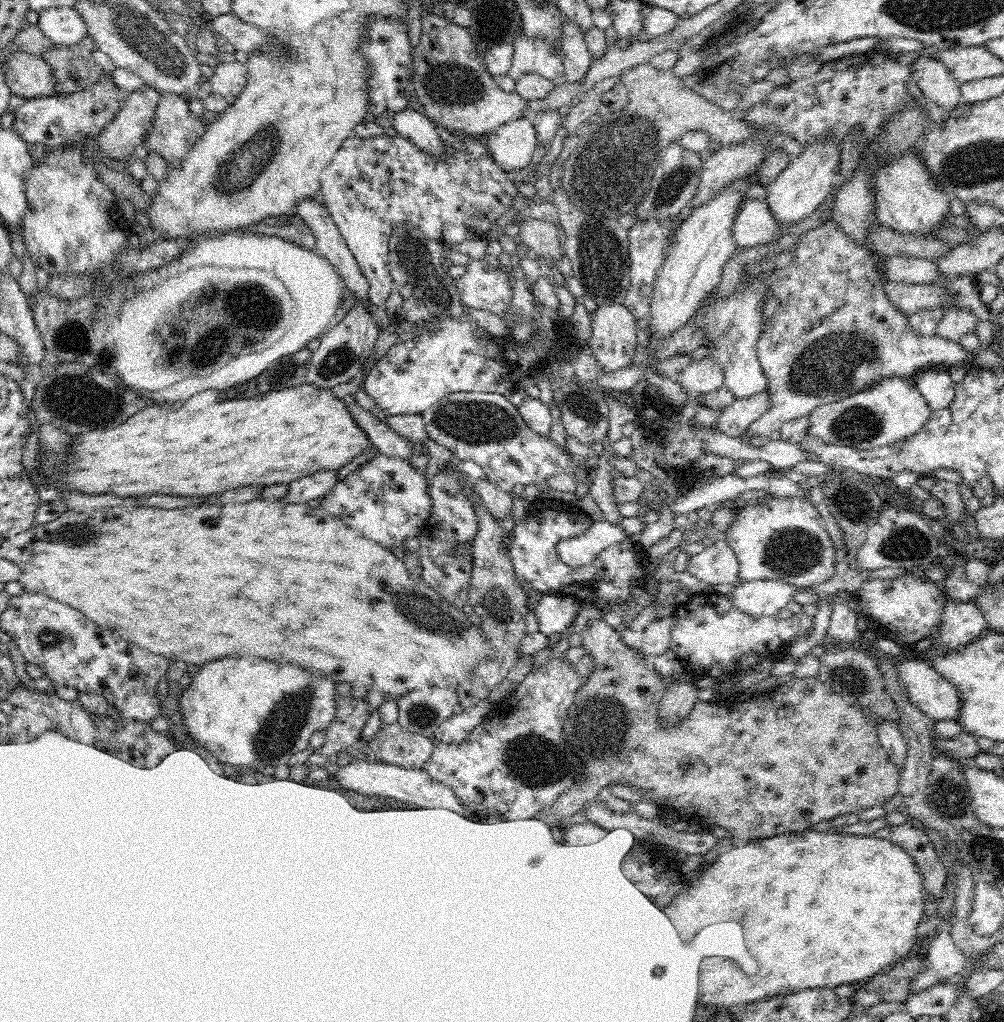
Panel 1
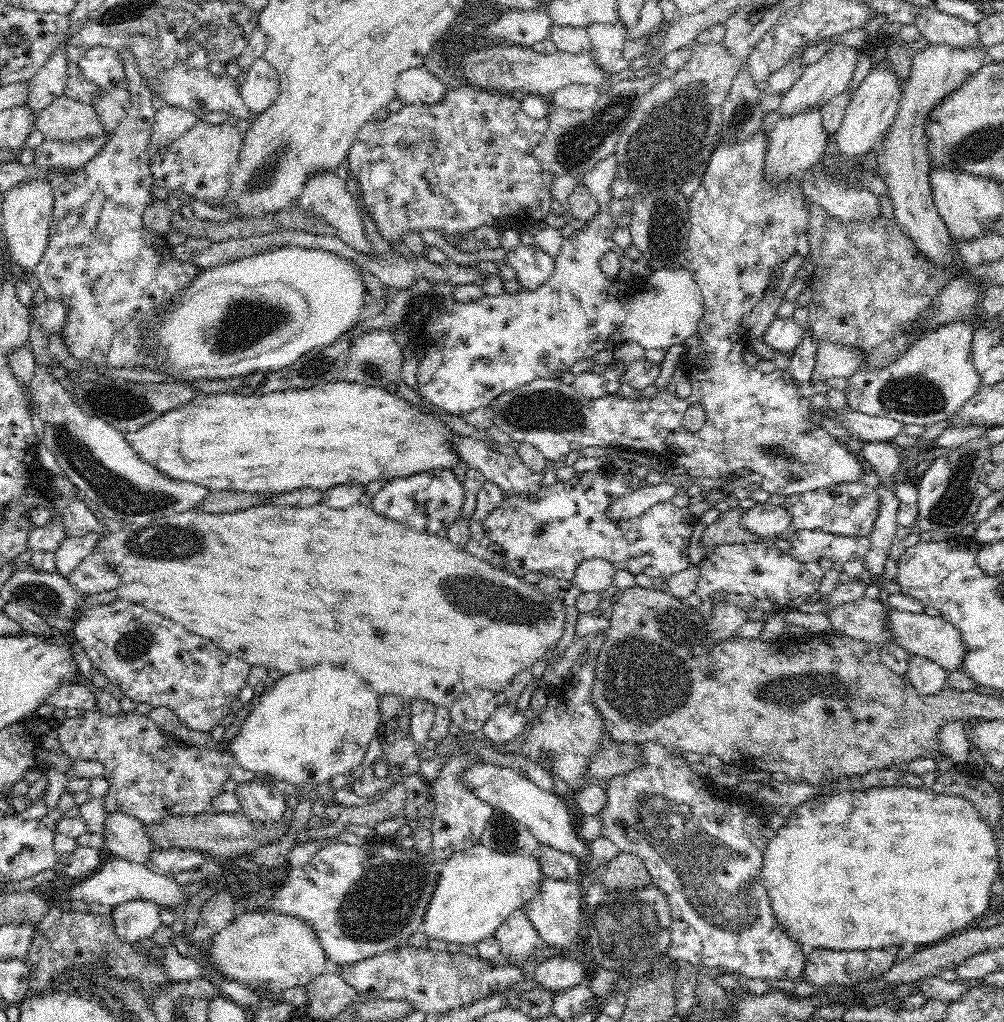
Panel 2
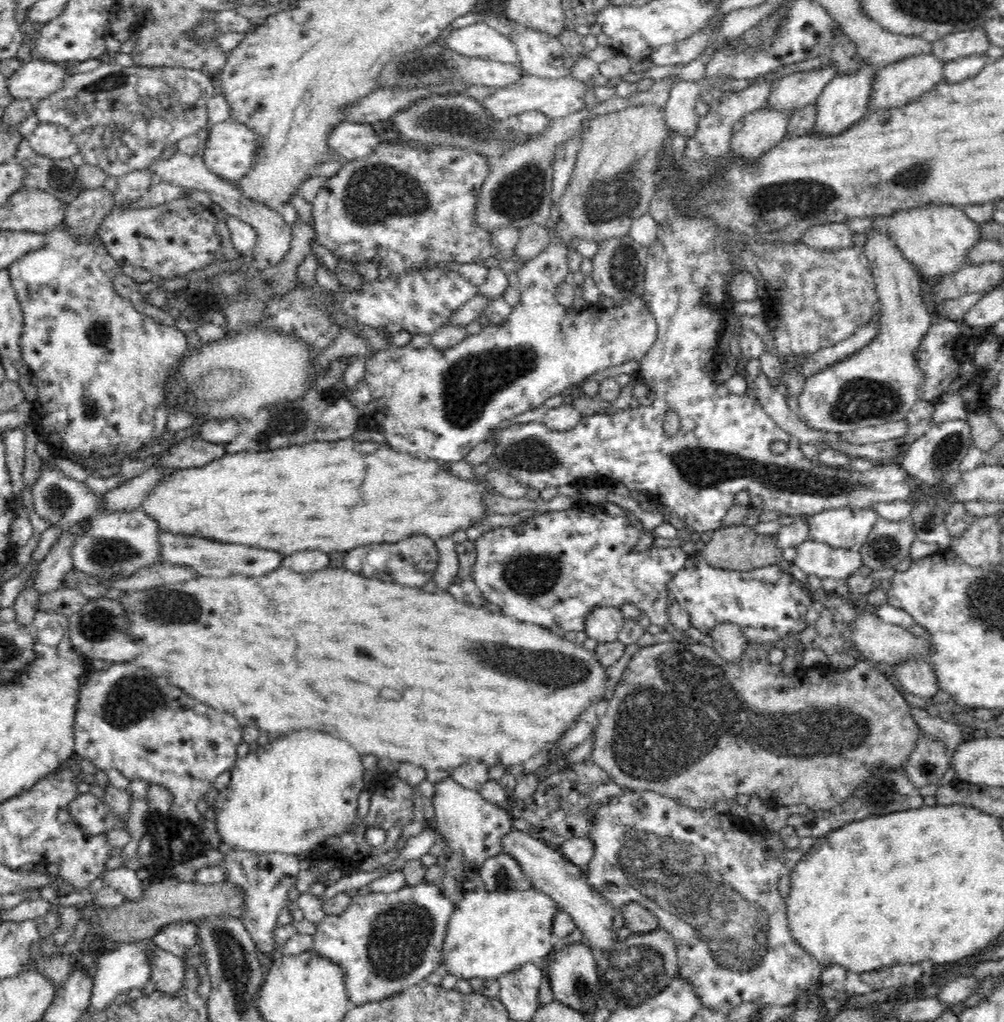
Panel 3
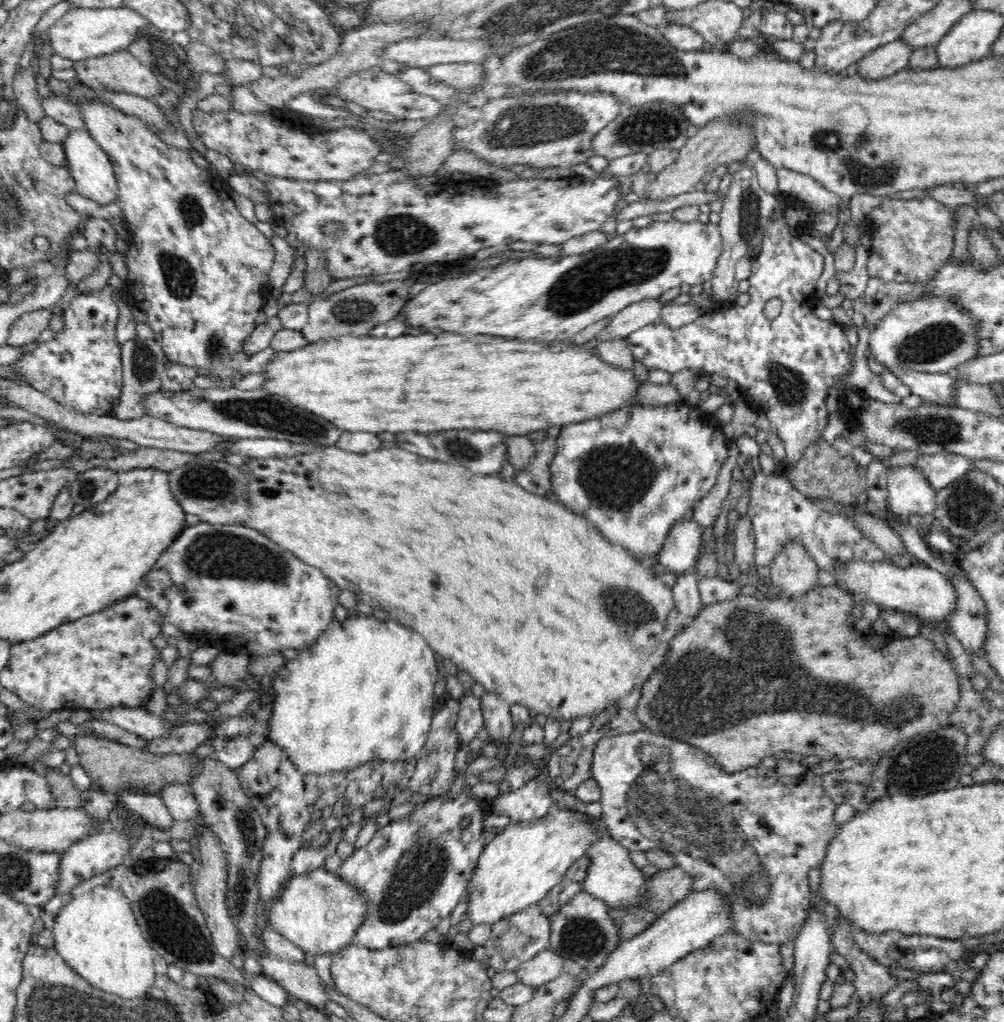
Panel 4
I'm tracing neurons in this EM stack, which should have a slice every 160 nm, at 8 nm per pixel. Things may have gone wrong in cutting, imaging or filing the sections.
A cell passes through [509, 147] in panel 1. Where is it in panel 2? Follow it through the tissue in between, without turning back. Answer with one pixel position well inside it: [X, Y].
[578, 97]

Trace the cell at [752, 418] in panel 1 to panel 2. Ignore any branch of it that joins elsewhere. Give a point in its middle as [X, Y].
[834, 359]

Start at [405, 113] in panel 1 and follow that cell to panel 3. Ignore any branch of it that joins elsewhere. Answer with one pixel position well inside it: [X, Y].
[354, 140]

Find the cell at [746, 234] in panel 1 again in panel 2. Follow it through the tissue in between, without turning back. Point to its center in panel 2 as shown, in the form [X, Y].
[845, 205]

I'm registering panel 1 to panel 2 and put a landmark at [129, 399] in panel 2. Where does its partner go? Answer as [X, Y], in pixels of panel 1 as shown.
[118, 406]

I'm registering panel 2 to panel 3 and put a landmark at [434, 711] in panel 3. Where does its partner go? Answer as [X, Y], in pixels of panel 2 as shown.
[438, 656]

